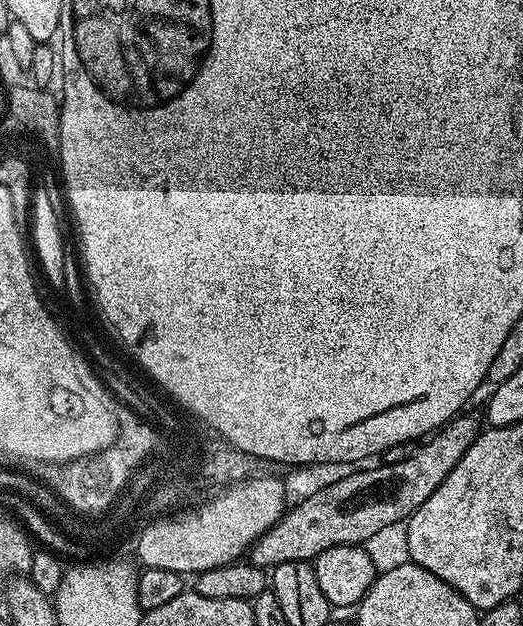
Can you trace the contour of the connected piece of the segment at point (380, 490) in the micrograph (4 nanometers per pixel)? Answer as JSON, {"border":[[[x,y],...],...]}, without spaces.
{"border":[[[468,414],[457,415],[431,437],[425,438],[406,461],[394,465],[383,463],[378,469],[350,473],[350,477],[326,485],[326,489],[314,493],[314,497],[306,497],[306,501],[297,507],[288,507],[284,516],[252,544],[250,561],[255,567],[265,569],[295,559],[312,561],[326,549],[338,545],[364,545],[378,529],[407,521],[422,501],[446,481],[450,469],[462,461],[466,449],[470,449],[480,436],[481,424],[476,424],[475,417]]]}

